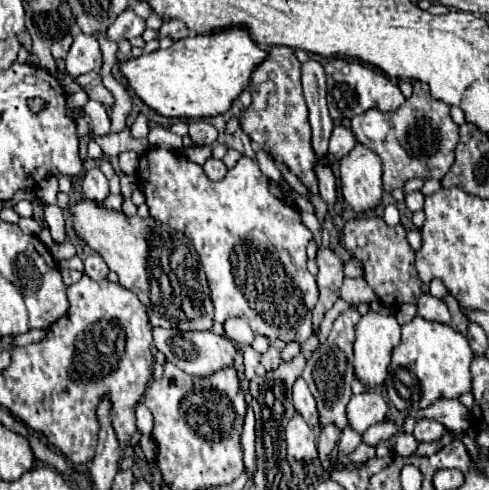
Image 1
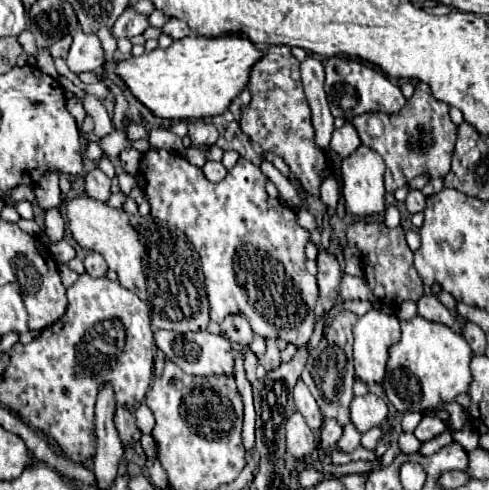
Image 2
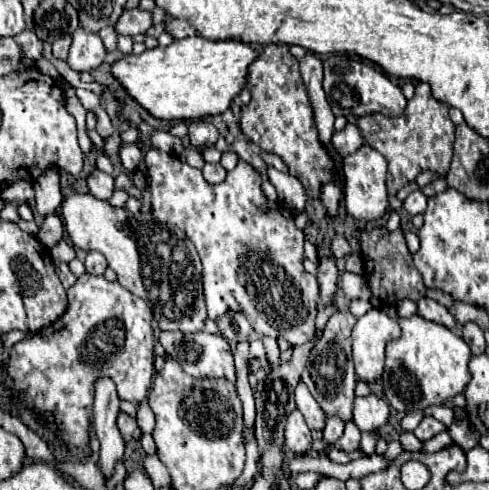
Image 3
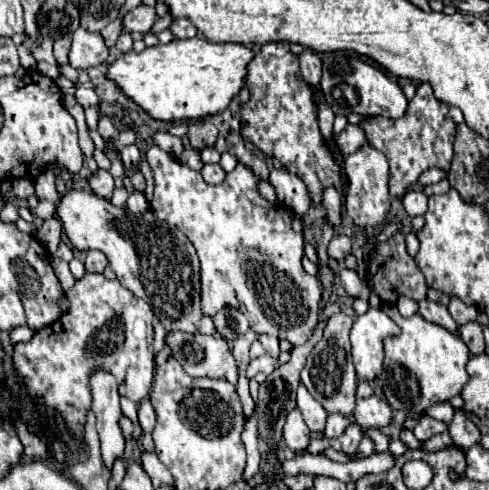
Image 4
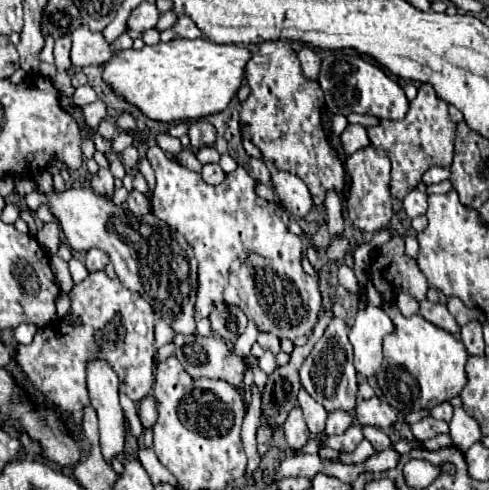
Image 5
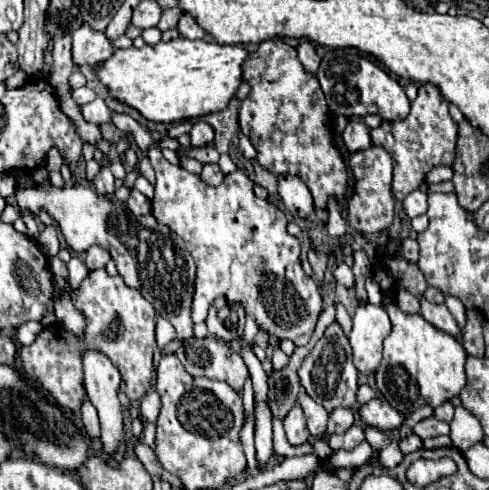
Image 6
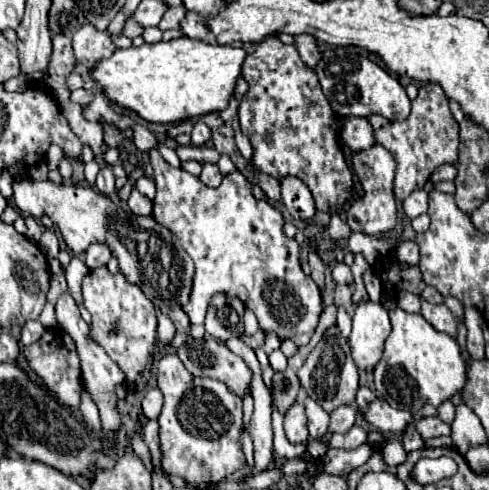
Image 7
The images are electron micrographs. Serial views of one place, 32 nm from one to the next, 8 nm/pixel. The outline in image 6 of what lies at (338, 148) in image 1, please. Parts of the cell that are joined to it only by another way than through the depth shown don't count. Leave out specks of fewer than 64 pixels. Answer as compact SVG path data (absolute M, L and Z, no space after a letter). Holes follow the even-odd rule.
M348 122L346 130L342 132L342 140L344 140L344 144L346 144L350 154L372 146L370 128L366 124L362 124L362 122Z

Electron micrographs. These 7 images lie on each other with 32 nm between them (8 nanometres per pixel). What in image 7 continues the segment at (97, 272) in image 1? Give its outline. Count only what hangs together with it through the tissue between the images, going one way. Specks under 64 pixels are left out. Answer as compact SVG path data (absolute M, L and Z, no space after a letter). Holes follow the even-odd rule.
M92 244L86 250L86 266L90 270L100 268L100 266L106 266L110 258L112 258L112 254L110 254L110 248L106 244Z

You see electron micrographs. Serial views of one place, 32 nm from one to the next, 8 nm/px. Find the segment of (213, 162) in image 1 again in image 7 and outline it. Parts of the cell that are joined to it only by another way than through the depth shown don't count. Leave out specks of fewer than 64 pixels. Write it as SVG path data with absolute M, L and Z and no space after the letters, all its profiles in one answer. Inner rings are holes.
M204 164L204 170L202 170L202 174L200 174L200 180L202 180L206 186L216 188L216 186L220 186L220 182L222 182L222 174L220 174L220 170L216 168L216 164Z

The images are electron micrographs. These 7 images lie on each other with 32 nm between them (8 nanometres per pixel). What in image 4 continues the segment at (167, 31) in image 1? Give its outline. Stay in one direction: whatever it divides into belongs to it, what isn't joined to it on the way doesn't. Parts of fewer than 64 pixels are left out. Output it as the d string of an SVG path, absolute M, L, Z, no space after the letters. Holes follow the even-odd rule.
M182 18L172 20L170 32L172 32L176 38L194 38L194 36L198 36L198 30L192 26L192 22L190 22L190 20L182 20Z

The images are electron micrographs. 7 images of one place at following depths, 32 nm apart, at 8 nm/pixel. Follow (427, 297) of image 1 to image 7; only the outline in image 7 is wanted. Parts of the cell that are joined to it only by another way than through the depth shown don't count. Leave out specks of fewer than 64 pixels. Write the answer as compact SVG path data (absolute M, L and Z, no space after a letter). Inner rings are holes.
M422 300L422 312L420 312L436 330L450 334L452 338L456 338L458 334L458 324L456 318L452 316L452 312L444 306L444 304L430 304L426 300Z

